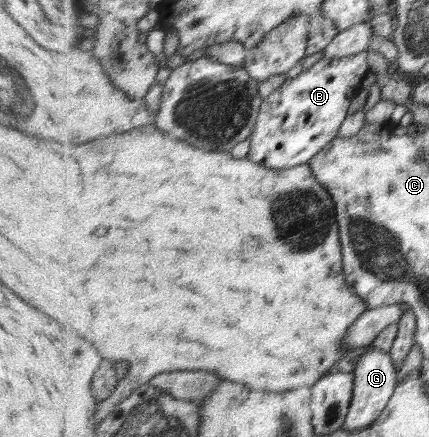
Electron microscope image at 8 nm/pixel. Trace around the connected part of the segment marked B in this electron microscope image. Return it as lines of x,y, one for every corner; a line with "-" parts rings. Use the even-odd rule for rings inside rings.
367,50
344,58
323,57
313,67
288,79
274,94
265,98
259,123
250,138
249,159
275,169
309,163
339,138
340,128
350,116
352,102
370,72

